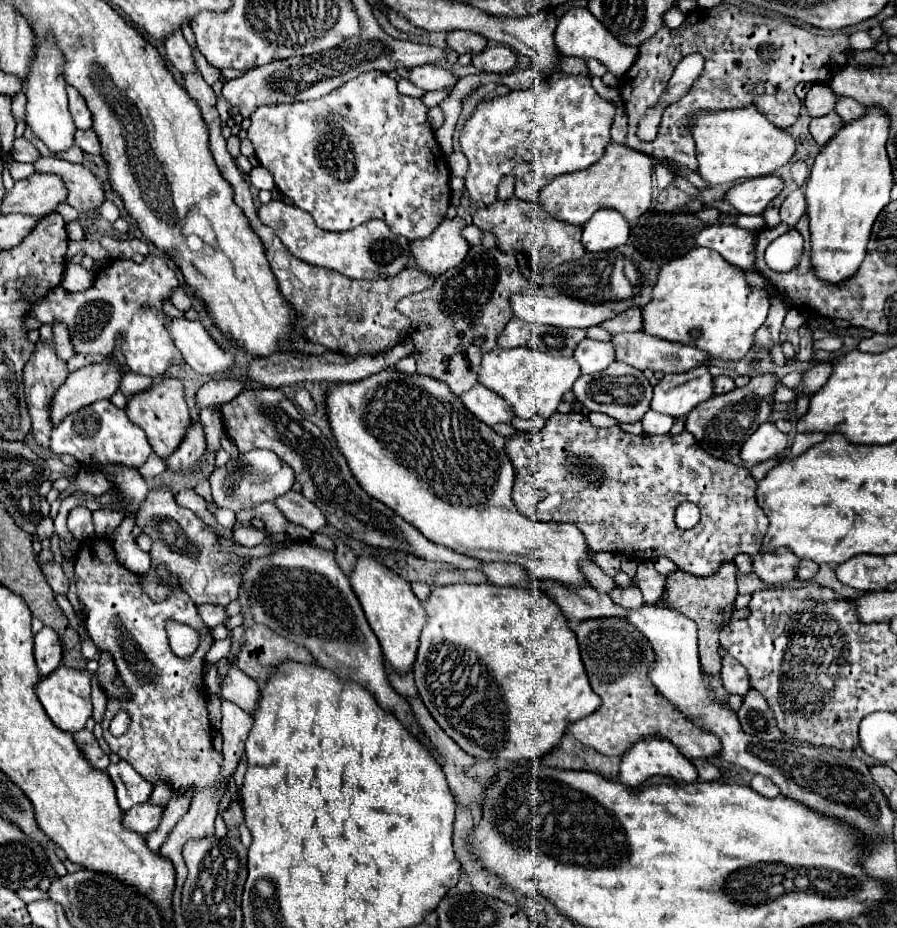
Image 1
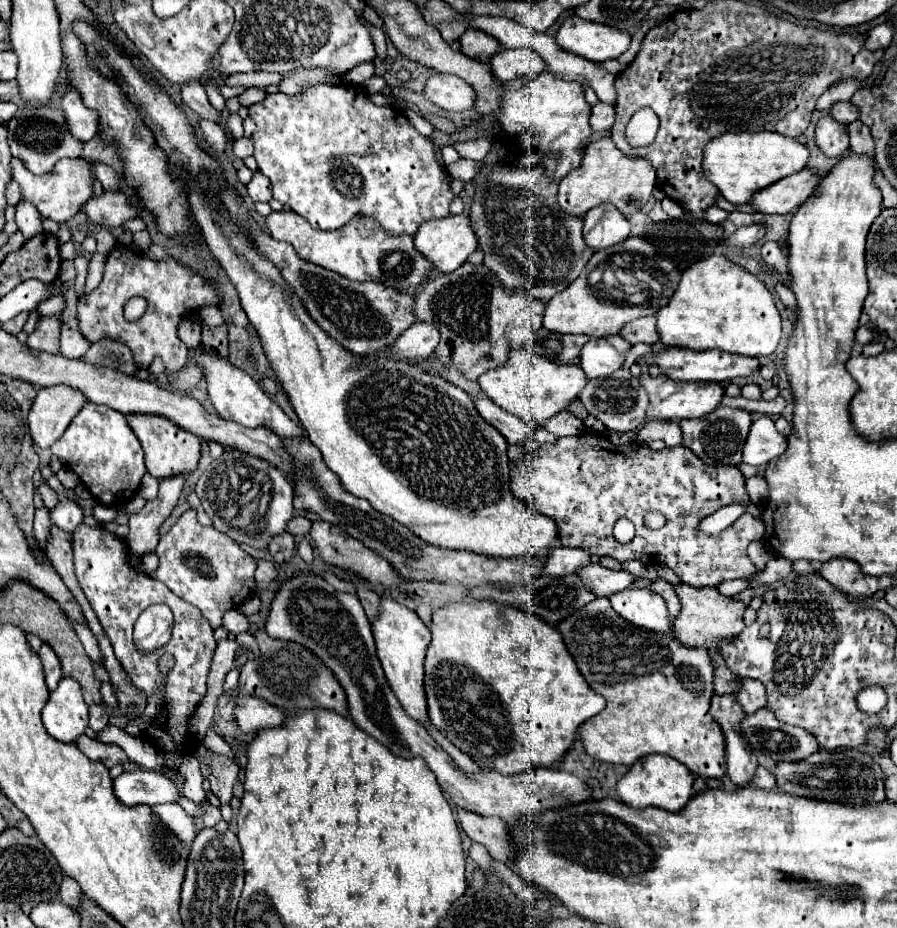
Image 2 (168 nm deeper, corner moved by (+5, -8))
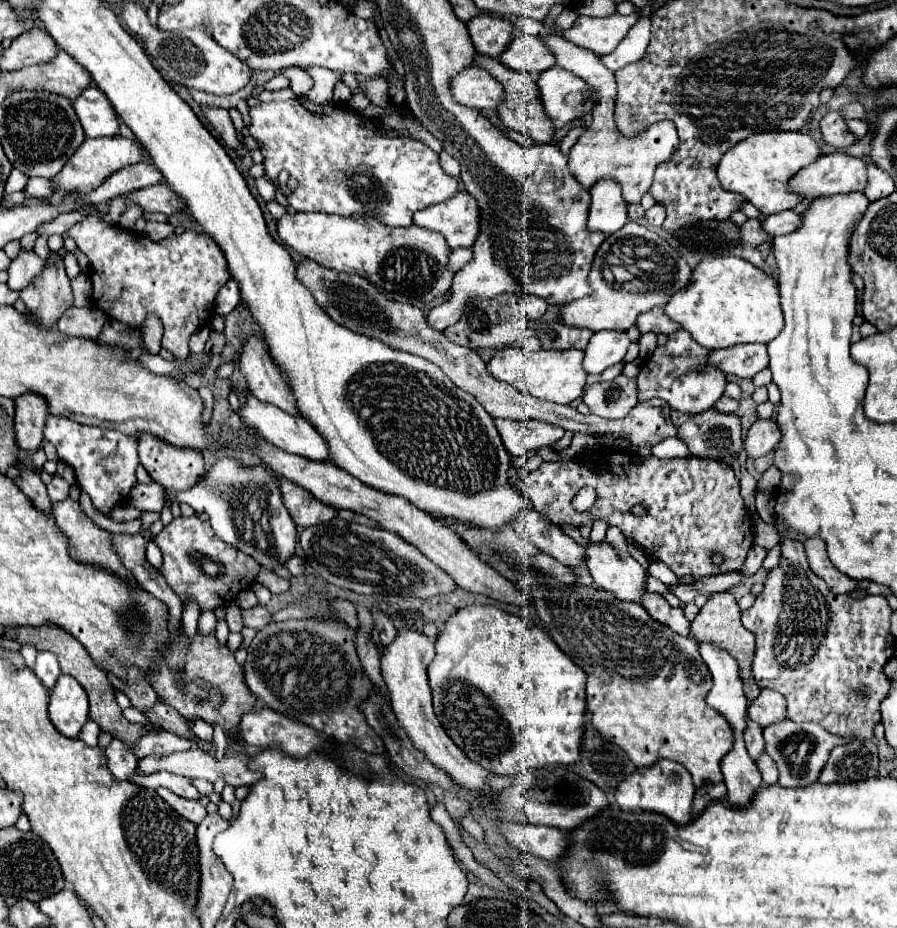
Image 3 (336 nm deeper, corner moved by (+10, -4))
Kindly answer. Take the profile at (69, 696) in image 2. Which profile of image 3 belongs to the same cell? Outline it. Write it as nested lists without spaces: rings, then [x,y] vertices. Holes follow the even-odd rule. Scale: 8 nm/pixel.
[[[62,674],[50,690],[50,720],[68,738],[78,738],[88,720],[88,698],[84,688],[72,678]]]

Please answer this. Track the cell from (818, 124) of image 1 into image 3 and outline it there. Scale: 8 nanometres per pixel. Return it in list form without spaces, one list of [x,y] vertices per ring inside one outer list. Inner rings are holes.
[[[828,112],[822,118],[820,128],[822,128],[824,140],[828,144],[836,146],[836,148],[846,148],[846,146],[852,146],[856,142],[856,136],[852,136],[852,132],[848,130],[844,118],[838,112]]]

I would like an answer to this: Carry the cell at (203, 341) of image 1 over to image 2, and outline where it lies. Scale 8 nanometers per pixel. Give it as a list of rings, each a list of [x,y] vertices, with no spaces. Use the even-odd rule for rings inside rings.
[[[203,346],[195,348],[193,352],[195,352],[195,362],[205,372],[207,386],[209,386],[207,388],[209,390],[209,398],[211,398],[219,418],[231,420],[231,422],[237,422],[237,424],[249,426],[249,428],[269,426],[275,434],[287,436],[287,438],[303,436],[303,430],[285,416],[285,412],[279,408],[279,404],[275,404],[247,372],[243,372],[241,368],[231,364],[229,358],[221,358],[217,352],[207,352]]]

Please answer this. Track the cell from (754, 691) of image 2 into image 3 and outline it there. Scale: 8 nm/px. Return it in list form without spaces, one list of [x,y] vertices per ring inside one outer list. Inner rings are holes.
[[[762,690],[760,696],[750,702],[748,706],[748,716],[758,722],[760,726],[768,726],[768,724],[776,724],[780,720],[786,718],[786,700],[784,696],[780,696],[780,692],[774,690]]]

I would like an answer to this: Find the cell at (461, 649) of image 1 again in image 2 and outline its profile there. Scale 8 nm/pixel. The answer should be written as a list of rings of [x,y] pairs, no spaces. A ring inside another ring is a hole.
[[[491,600],[451,602],[433,612],[429,630],[431,644],[425,656],[429,720],[461,752],[469,754],[481,770],[497,770],[509,776],[551,766],[569,750],[577,728],[605,708],[605,698],[597,696],[577,670],[561,640],[561,632],[519,608]]]

